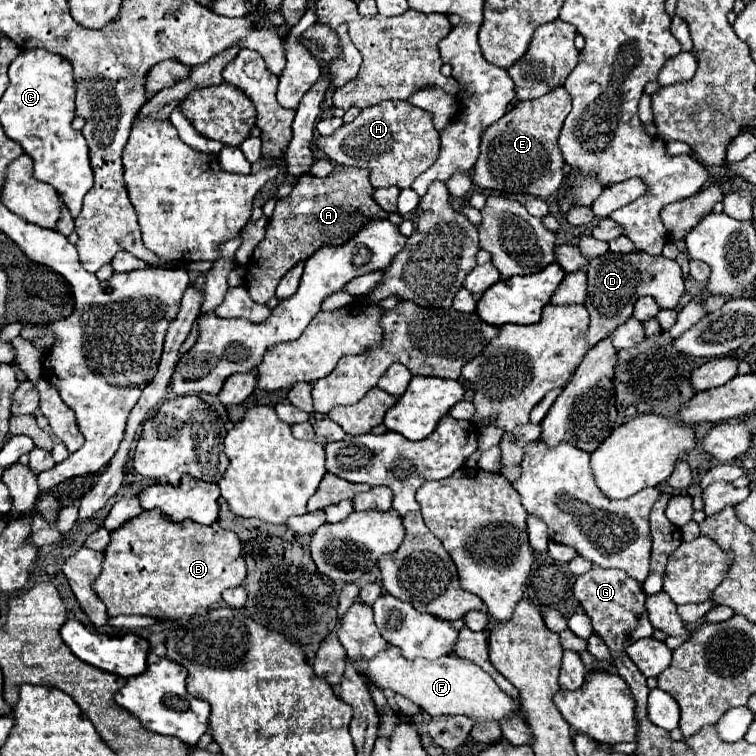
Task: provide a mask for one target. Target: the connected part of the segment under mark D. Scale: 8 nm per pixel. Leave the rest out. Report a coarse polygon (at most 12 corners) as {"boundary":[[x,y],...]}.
{"boundary":[[648,252],[592,258],[586,266],[594,346],[652,296],[676,308],[678,262]]}

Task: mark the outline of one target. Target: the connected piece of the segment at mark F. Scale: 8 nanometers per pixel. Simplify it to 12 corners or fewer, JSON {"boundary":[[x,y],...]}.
{"boundary":[[398,646],[348,658],[378,688],[430,716],[520,712],[480,666],[454,654],[406,660]]}

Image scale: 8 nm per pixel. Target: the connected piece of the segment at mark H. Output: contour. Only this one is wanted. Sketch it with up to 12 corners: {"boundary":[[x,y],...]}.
{"boundary":[[406,100],[364,108],[316,146],[408,188],[436,162],[430,112]]}

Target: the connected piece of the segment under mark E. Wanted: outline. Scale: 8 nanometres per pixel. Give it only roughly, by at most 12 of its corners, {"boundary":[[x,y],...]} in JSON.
{"boundary":[[564,86],[518,102],[482,134],[474,184],[554,196]]}

